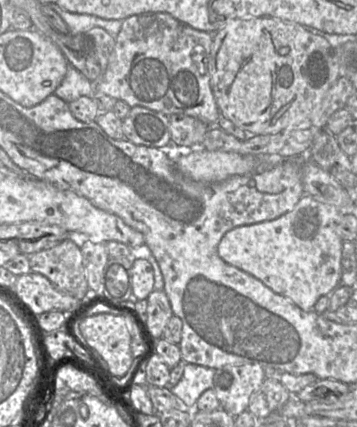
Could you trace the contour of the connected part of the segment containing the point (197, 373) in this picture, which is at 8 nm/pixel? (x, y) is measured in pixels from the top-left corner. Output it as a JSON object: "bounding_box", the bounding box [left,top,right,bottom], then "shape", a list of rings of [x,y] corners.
{"bounding_box":[170,363,215,411],"shape":[[[187,363],[181,380],[170,390],[183,404],[194,411],[202,393],[213,388],[215,371],[213,368]]]}

